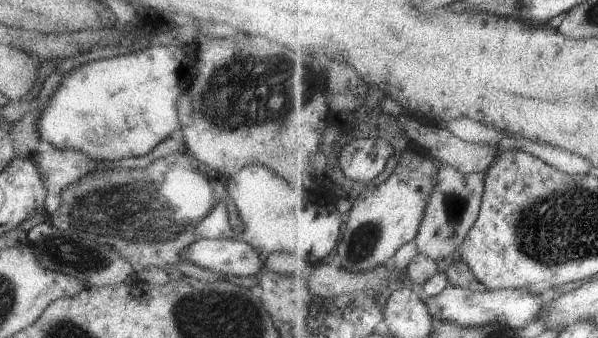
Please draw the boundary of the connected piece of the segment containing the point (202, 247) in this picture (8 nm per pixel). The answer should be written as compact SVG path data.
M195 239L181 251L181 259L223 275L256 276L263 269L263 256L248 245L248 242L240 240Z

